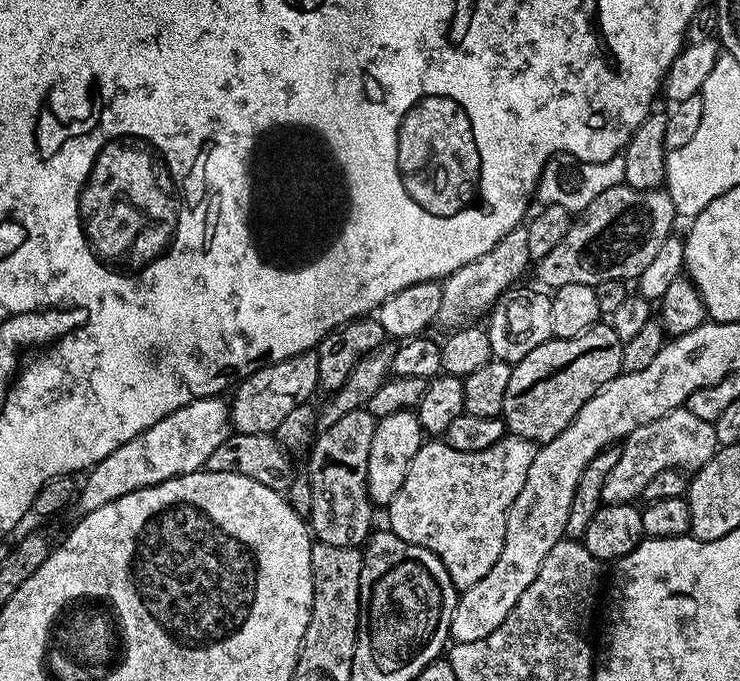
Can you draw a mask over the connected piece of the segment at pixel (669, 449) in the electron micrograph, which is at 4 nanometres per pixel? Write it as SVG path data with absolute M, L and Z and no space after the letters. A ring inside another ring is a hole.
M687 406L676 408L670 414L662 414L662 418L654 418L654 422L646 422L646 426L638 426L623 441L620 457L614 470L606 478L602 488L604 504L630 504L643 497L646 485L654 474L662 474L662 470L681 469L695 474L710 458L714 458L721 447L716 437L716 426L711 420L703 420L690 414Z

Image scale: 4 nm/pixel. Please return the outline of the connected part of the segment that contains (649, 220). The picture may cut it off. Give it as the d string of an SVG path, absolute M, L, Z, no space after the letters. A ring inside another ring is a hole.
M625 183L615 185L598 195L587 211L573 219L566 238L546 258L535 261L535 283L555 290L567 284L595 285L610 279L635 281L653 261L654 254L658 254L662 242L673 235L672 223L677 220L674 202L670 202L667 191L634 190Z

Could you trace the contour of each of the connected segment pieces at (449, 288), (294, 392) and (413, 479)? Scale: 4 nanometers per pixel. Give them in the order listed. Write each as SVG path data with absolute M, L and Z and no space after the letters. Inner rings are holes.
M524 226L510 230L510 234L506 234L506 238L498 242L498 246L494 246L494 250L482 254L482 258L474 258L474 262L454 270L454 274L446 277L443 281L442 310L439 318L439 323L445 324L445 329L455 330L461 326L472 326L479 321L476 320L479 316L480 319L487 317L493 304L519 281L516 279L527 268L529 271L533 259L530 254L530 242L526 239L527 233L527 227Z
M313 350L294 354L285 360L265 363L235 385L236 393L230 396L230 424L236 432L242 434L272 434L294 410L294 406L309 403L312 395L318 392L320 375L318 374L319 351Z
M505 434L497 444L490 446L490 450L477 452L454 450L443 442L424 443L418 454L414 454L410 470L406 470L406 482L402 482L398 494L394 494L386 506L387 527L398 538L433 552L442 566L446 566L446 574L450 574L457 590L474 586L474 582L490 574L490 566L494 566L498 554L502 554L508 511L514 506L514 498L522 494L522 486L526 486L526 474L530 474L537 451L538 445L534 441L511 434Z

